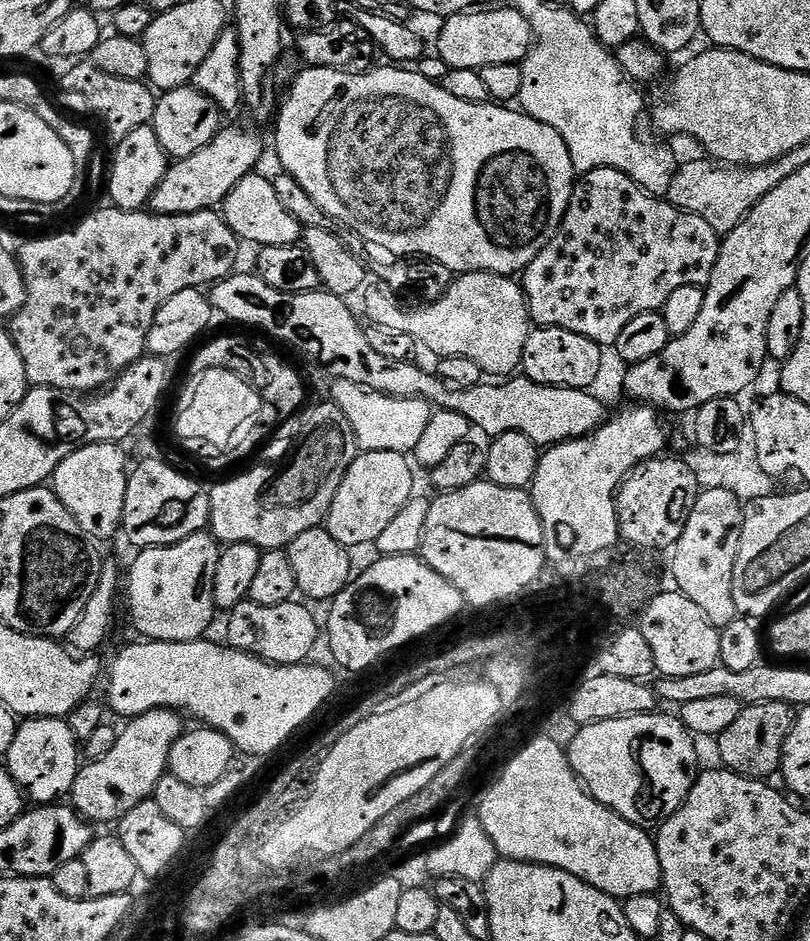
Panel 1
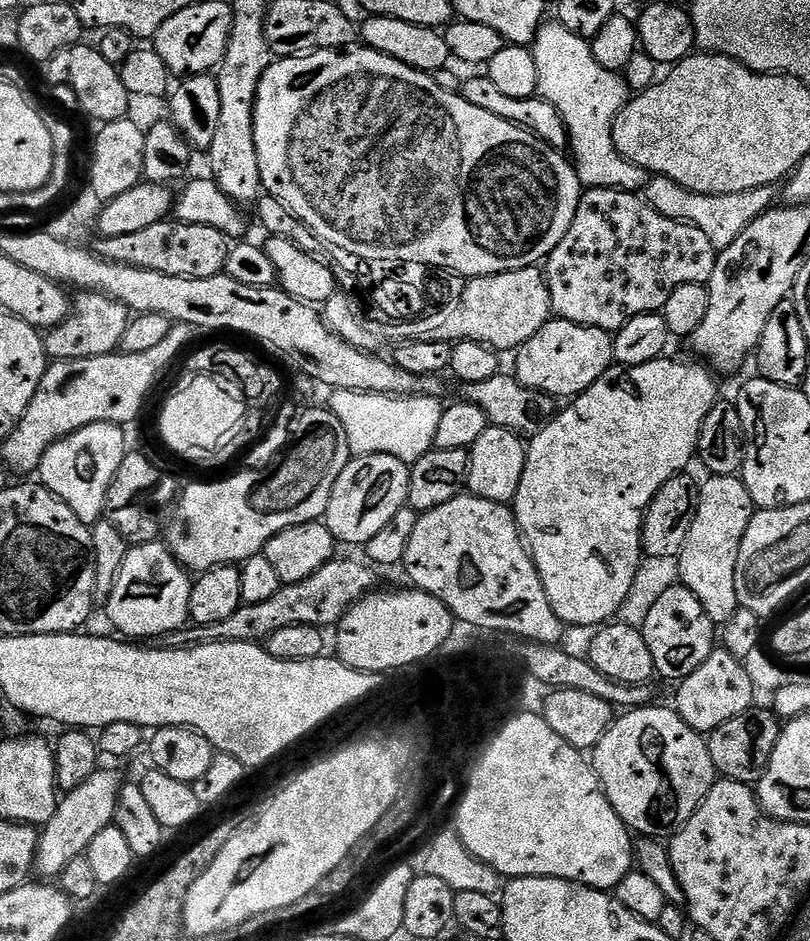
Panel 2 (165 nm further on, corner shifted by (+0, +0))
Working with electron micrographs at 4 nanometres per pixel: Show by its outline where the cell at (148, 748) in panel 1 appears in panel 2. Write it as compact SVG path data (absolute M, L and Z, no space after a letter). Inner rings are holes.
M97 770L90 778L86 778L82 786L78 786L78 790L67 793L57 803L54 818L50 818L50 822L43 825L38 836L35 866L35 871L44 875L41 877L59 877L66 862L72 861L75 856L85 855L90 842L94 842L94 834L100 833L103 828L109 827L115 821L122 779L120 780L116 772L104 771Z

